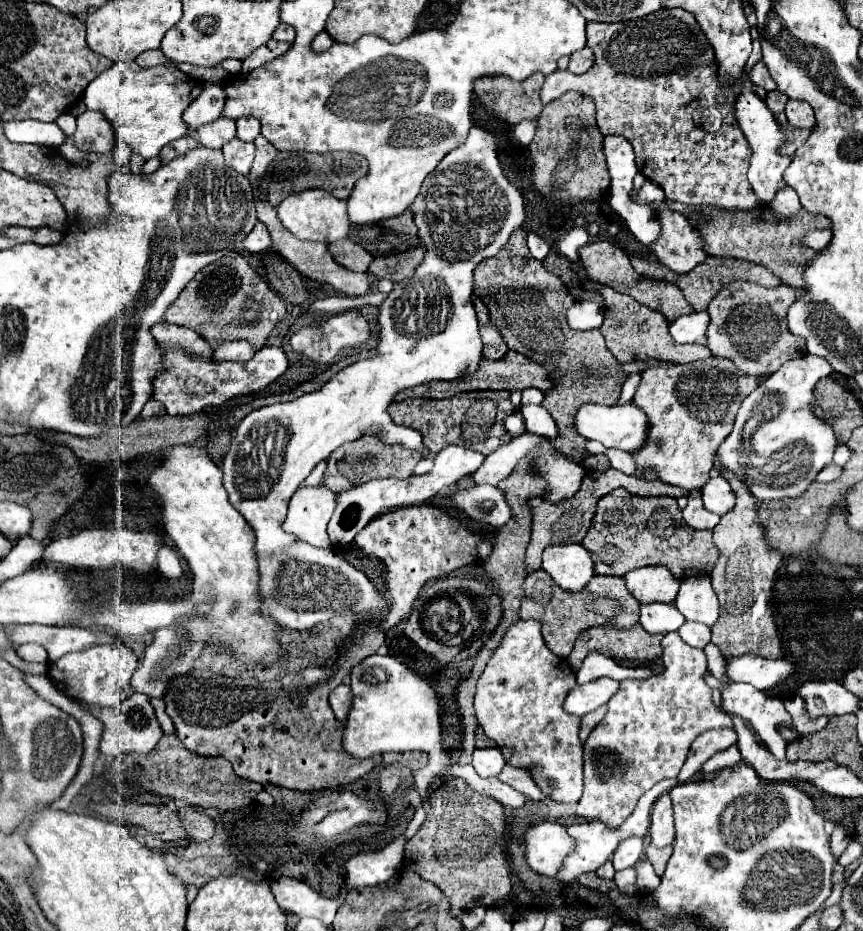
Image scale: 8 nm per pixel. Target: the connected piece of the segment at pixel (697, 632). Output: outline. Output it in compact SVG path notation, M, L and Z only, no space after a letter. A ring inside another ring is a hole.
M686 621L680 629L678 629L680 637L684 643L692 645L692 647L698 647L698 649L704 649L708 643L710 643L710 627L702 625L702 623L692 623L692 621Z

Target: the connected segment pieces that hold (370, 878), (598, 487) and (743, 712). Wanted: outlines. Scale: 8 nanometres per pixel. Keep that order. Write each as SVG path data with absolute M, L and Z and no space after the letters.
M400 835L382 851L360 853L350 857L344 863L348 871L346 883L350 887L370 887L370 885L384 883L400 869L402 857L404 857L404 845L406 845L406 839L404 835Z
M608 469L606 473L586 473L584 475L584 481L582 481L582 487L580 491L572 497L572 499L566 499L562 503L550 503L550 501L544 501L540 497L536 499L530 499L528 501L528 507L530 507L530 513L532 513L532 541L528 543L526 547L526 559L524 559L524 565L526 565L526 571L532 573L540 567L540 555L542 551L548 547L548 545L570 545L570 543L580 543L586 535L586 531L590 529L590 523L592 523L592 517L594 517L594 507L596 503L608 495L610 491L618 489L618 487L624 487L628 489L632 495L638 495L638 497L652 497L652 495L666 495L666 497L686 497L688 491L680 489L680 487L672 487L668 483L662 483L662 481L644 481L644 479L636 479L636 477L628 477L624 475L622 471L616 471L616 469Z
M710 671L704 673L704 681L706 681L710 687L718 687L718 689L720 689L720 693L722 693L722 707L724 707L726 711L736 713L738 717L742 717L742 719L746 719L746 721L752 723L754 731L766 741L770 753L772 753L776 759L780 761L786 759L787 743L782 739L782 735L780 735L776 729L778 729L778 725L788 725L790 728L792 728L793 725L792 717L788 715L788 711L786 711L784 702L780 697L769 696L764 693L764 691L760 691L760 689L748 685L748 683L722 685L716 677L712 677Z

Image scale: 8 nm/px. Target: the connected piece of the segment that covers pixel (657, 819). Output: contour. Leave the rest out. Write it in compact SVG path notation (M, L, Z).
M662 795L654 805L650 835L656 847L666 847L674 843L674 817L672 817L672 801L668 795Z

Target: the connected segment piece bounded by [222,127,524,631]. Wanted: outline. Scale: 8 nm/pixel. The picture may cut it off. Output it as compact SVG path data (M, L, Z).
M472 127L466 143L450 151L442 159L442 163L438 163L438 167L428 175L428 179L424 179L420 195L412 201L410 209L414 213L414 223L418 227L418 237L426 249L426 255L416 267L414 275L410 279L398 281L386 301L380 305L380 339L376 355L372 359L344 367L314 393L306 393L288 403L266 405L248 413L236 427L230 451L226 453L222 463L222 481L228 491L230 503L242 513L242 517L248 521L256 535L256 557L260 571L260 615L294 631L310 629L322 621L328 621L334 615L342 615L348 611L364 617L366 621L378 621L384 615L388 601L376 593L374 585L362 571L354 569L330 547L316 549L282 529L288 501L320 461L324 461L340 445L356 441L366 433L376 435L386 445L402 445L404 449L418 451L424 459L430 457L430 451L422 443L422 435L414 429L392 423L386 407L394 401L396 393L404 389L412 389L430 381L454 381L458 377L474 375L478 371L482 361L482 341L478 335L478 321L472 303L474 269L482 259L494 257L504 247L510 233L524 223L522 193L512 183L508 183L502 173L494 135L480 127Z

